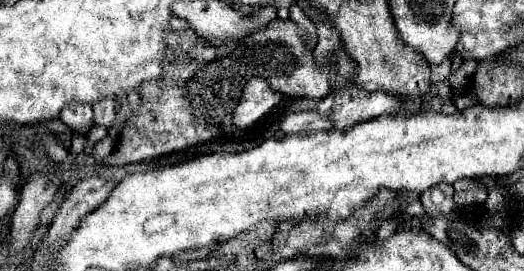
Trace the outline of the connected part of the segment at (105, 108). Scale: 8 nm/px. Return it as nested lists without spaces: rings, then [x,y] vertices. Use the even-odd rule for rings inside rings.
[[[110,97],[109,101],[99,101],[99,103],[93,103],[93,113],[95,113],[95,125],[101,125],[112,127],[116,121],[116,110],[115,110],[115,98]]]

